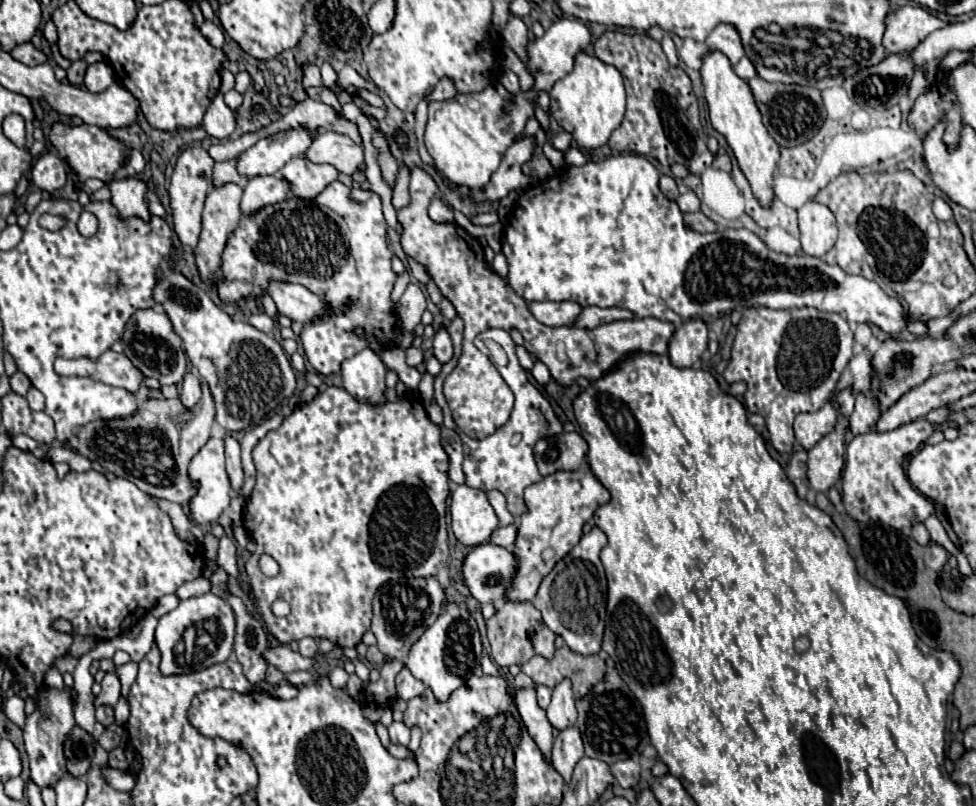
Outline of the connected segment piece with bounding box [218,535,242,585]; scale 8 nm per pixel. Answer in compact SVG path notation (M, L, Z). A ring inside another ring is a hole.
M228 535L220 537L218 565L242 585L242 575L240 575L240 569L238 569L238 557L236 557L236 543L234 543L234 539L228 537Z

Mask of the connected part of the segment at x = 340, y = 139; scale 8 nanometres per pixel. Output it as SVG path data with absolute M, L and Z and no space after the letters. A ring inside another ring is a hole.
M324 131L316 133L304 157L312 163L328 163L340 173L352 175L356 167L364 161L364 149L356 145L348 135Z

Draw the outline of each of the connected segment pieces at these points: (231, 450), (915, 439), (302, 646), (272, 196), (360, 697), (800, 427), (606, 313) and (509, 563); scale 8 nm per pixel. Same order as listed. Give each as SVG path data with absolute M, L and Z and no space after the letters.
M230 435L224 437L224 443L226 443L226 469L228 469L228 477L230 477L234 493L240 495L240 489L242 489L242 483L244 483L244 471L242 471L242 463L240 463L240 445Z
M916 419L888 433L872 431L866 435L856 435L848 443L846 465L842 473L842 503L844 509L848 503L848 513L854 520L859 523L880 521L880 525L890 527L894 523L895 529L901 530L924 523L924 519L934 513L934 503L916 491L904 473L904 460L918 450L918 445L922 445L932 431L934 427L926 419Z
M306 637L306 639L298 641L298 653L304 655L304 657L314 657L316 649L318 649L318 645L316 645L316 641L312 637Z
M252 177L248 179L248 185L242 195L242 213L252 215L264 209L264 205L274 205L286 199L286 193L290 191L290 185L280 177Z
M388 659L384 661L384 665L380 667L380 679L376 683L368 681L364 683L362 679L358 679L356 675L350 675L348 679L348 685L344 687L346 693L366 705L366 703L374 703L378 707L392 707L394 701L396 701L396 687L394 687L394 679L396 675L400 673L400 669L404 667L402 661L396 661L396 659Z
M826 401L822 409L816 413L800 413L794 421L794 433L796 441L808 451L812 449L820 439L824 439L832 429L836 427L838 413L832 409L832 401Z
M584 307L582 315L576 321L576 327L586 327L586 329L594 329L602 323L612 323L612 321L620 321L620 319L634 319L636 315L628 309L620 309L620 307L608 307L608 309L600 309L600 307Z
M482 543L464 559L466 585L480 603L504 601L512 577L516 577L516 555L504 547Z

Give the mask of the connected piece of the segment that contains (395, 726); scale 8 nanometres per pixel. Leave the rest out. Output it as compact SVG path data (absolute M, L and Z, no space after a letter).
M394 721L388 727L388 733L390 733L390 741L396 743L396 745L404 745L406 747L410 743L410 729L402 721Z

